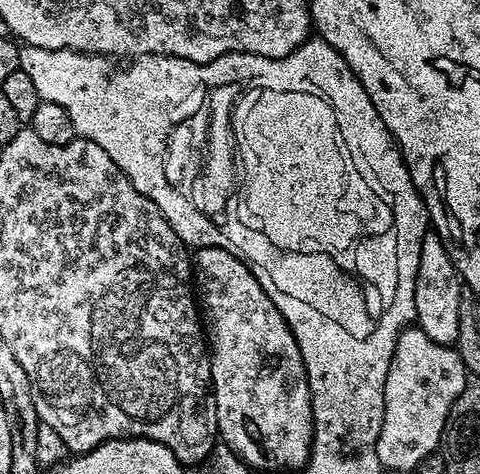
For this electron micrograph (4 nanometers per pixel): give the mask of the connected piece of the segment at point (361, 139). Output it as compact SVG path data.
M311 36L283 58L225 54L205 64L167 54L145 54L119 64L104 54L82 54L78 50L23 45L18 52L18 69L28 72L41 101L60 104L60 108L68 112L68 120L72 120L77 137L100 144L100 148L112 156L128 180L132 180L136 192L148 196L148 200L160 208L164 220L172 224L172 232L180 236L187 248L230 246L225 229L213 217L200 212L189 195L173 186L166 175L166 141L175 126L193 116L194 106L198 106L198 98L202 98L202 86L260 77L266 84L283 84L288 88L305 84L313 88L336 108L341 133L350 143L361 175L371 177L372 184L384 193L386 200L395 208L401 282L406 282L406 290L414 290L416 268L420 268L420 248L424 244L424 236L431 229L430 213L426 211L418 189L412 184L402 151L388 132L380 112L376 112L368 92L364 92L344 56L340 56L340 52L336 52L336 48L332 48L323 38Z

